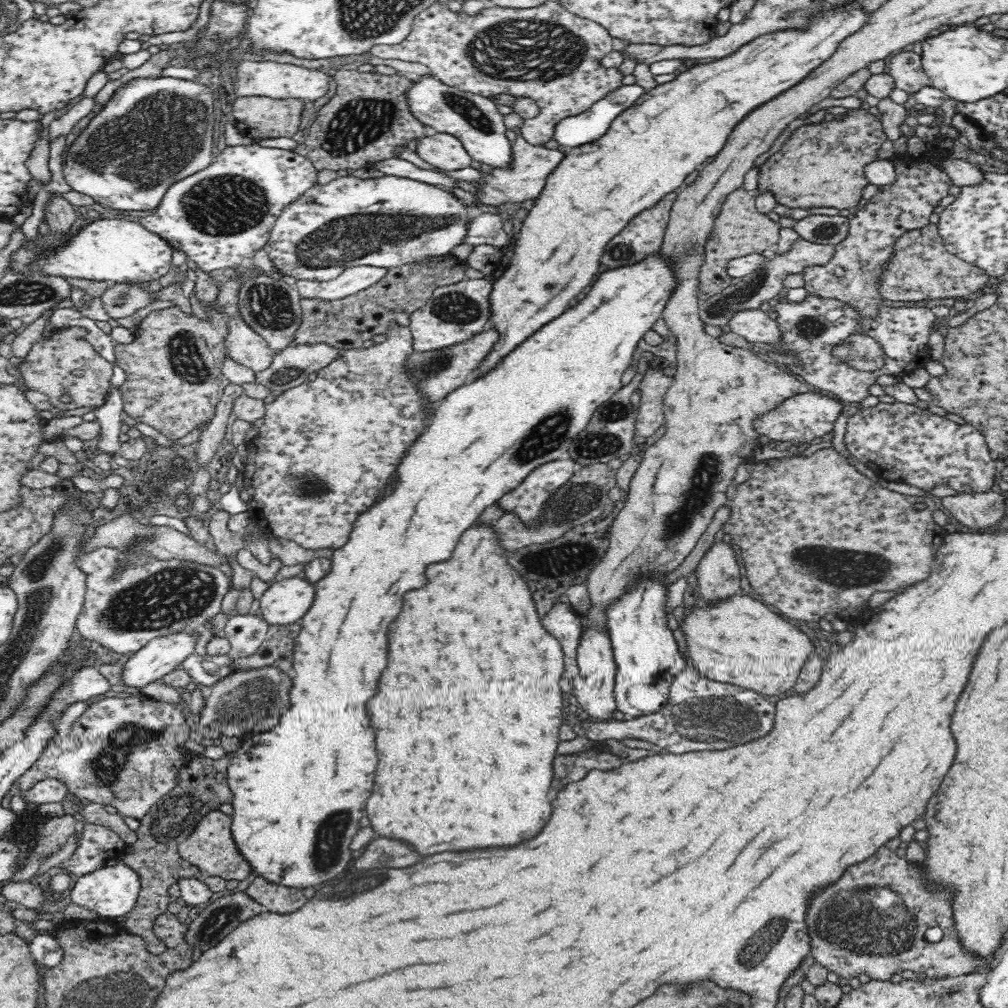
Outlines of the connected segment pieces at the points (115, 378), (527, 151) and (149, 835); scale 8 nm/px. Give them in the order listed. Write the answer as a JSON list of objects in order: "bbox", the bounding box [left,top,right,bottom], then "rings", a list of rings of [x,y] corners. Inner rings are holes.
[{"bbox":[94,365,126,456],"rings":[[[115,365],[110,378],[110,393],[106,402],[97,409],[94,409],[97,421],[100,423],[100,434],[97,440],[97,449],[116,456],[121,450],[120,436],[120,414],[122,414],[122,385],[125,382],[126,373]]]},{"bbox":[467,127,564,211],"rings":[[[520,127],[514,129],[516,139],[511,143],[510,162],[508,166],[494,168],[490,172],[479,170],[480,180],[472,183],[476,191],[472,193],[475,204],[467,205],[472,211],[478,211],[478,205],[493,206],[497,208],[500,204],[519,203],[524,200],[538,198],[550,173],[560,164],[564,154],[560,150],[551,150],[542,145],[530,144],[523,136]]]},{"bbox":[120,754,233,940],"rings":[[[229,754],[217,760],[196,755],[190,757],[189,761],[180,767],[179,784],[169,794],[161,797],[159,805],[155,805],[153,810],[141,819],[140,828],[136,832],[138,840],[127,845],[124,854],[120,856],[122,862],[138,872],[141,880],[141,889],[134,902],[134,908],[130,909],[128,914],[124,914],[124,923],[121,924],[130,932],[152,940],[154,920],[156,916],[167,911],[166,906],[170,902],[168,888],[178,877],[197,878],[192,876],[197,874],[196,870],[184,864],[184,859],[178,858],[178,852],[174,847],[195,830],[195,826],[201,822],[206,813],[220,811],[222,805],[232,804],[233,794],[226,780],[229,764]],[[205,772],[206,779],[201,777]]]}]

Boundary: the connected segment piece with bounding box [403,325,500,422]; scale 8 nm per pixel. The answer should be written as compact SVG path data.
M493 325L489 330L474 334L473 338L467 339L465 342L440 350L410 354L403 368L408 373L408 379L423 396L422 407L424 407L427 422L434 416L435 409L450 392L467 384L476 376L478 368L494 352L494 345L498 342L500 342L500 334Z

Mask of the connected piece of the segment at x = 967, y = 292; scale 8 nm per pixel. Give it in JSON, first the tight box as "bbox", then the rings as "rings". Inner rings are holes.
{"bbox":[878,224,988,302],"rings":[[[928,224],[916,230],[906,230],[894,242],[894,250],[886,268],[878,276],[878,294],[888,300],[920,302],[930,298],[969,299],[988,285],[984,269],[964,262],[944,248],[936,224]]]}

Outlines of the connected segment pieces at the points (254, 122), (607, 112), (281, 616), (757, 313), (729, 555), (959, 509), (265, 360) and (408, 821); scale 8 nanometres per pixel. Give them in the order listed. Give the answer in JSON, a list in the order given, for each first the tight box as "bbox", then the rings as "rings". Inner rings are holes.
[{"bbox":[230,95,304,138],"rings":[[[252,95],[247,97],[238,97],[232,104],[230,116],[236,128],[244,136],[254,138],[292,138],[301,122],[302,108],[304,101],[299,98],[272,98],[266,95]]]},{"bbox":[552,85,644,148],"rings":[[[620,85],[602,100],[595,102],[582,114],[570,115],[564,118],[554,128],[552,139],[558,144],[576,148],[577,146],[594,142],[610,129],[617,116],[630,108],[644,89],[637,85]]]},{"bbox":[260,576,315,626],"rings":[[[296,576],[275,582],[260,598],[262,619],[269,625],[286,626],[300,622],[315,598],[308,579]]]},{"bbox":[726,309,781,345],"rings":[[[761,309],[740,310],[730,320],[726,329],[738,334],[750,344],[762,342],[776,345],[781,340],[778,324]]]},{"bbox":[695,540,740,604],"rings":[[[727,540],[714,543],[695,570],[701,600],[714,604],[740,594],[740,566]]]},{"bbox":[940,490,1007,533],"rings":[[[990,490],[970,494],[958,493],[957,496],[946,496],[940,499],[944,508],[950,512],[951,516],[956,518],[960,524],[970,529],[970,533],[986,533],[984,532],[986,528],[992,530],[1006,516],[1007,512],[1006,499],[998,491]]]},{"bbox":[225,314,273,372],"rings":[[[240,314],[232,320],[229,334],[225,339],[229,358],[254,372],[266,370],[273,362],[272,350],[268,344],[248,327]]]},{"bbox":[366,524,564,856],"rings":[[[472,524],[470,528],[462,532],[462,538],[458,540],[458,546],[454,548],[454,554],[450,560],[446,562],[438,562],[438,564],[430,564],[426,568],[426,586],[420,588],[420,590],[410,590],[406,592],[406,598],[404,598],[404,606],[402,606],[402,612],[396,616],[396,620],[390,624],[390,652],[388,652],[388,666],[386,670],[382,672],[380,676],[380,682],[378,682],[378,694],[374,698],[370,698],[366,702],[366,710],[368,710],[368,718],[370,718],[370,726],[374,726],[374,732],[376,732],[376,750],[378,750],[378,768],[376,768],[376,776],[374,776],[374,788],[372,788],[372,794],[368,798],[368,804],[366,804],[366,814],[370,816],[370,822],[372,822],[372,828],[380,834],[380,836],[388,836],[388,838],[400,838],[402,842],[408,842],[412,844],[420,854],[428,856],[428,854],[438,854],[438,852],[446,852],[446,850],[472,850],[472,848],[492,848],[492,846],[514,846],[522,840],[528,840],[528,838],[534,838],[534,834],[538,834],[542,830],[542,826],[546,826],[548,822],[548,814],[552,812],[552,806],[550,802],[546,800],[548,792],[550,792],[550,782],[552,782],[552,760],[556,756],[556,746],[560,738],[558,737],[558,728],[562,724],[562,691],[560,690],[560,679],[562,678],[564,668],[563,652],[561,649],[560,641],[556,636],[552,636],[550,631],[546,630],[538,618],[538,612],[536,612],[536,603],[534,598],[530,596],[530,588],[526,584],[526,580],[508,564],[506,560],[506,552],[502,550],[500,544],[499,534],[494,532],[494,528],[486,528],[486,526],[492,526],[492,524]]]}]

